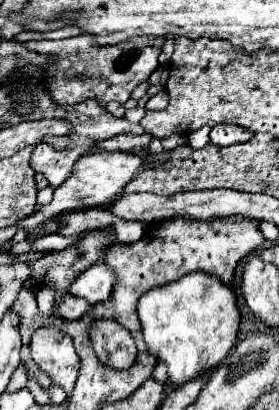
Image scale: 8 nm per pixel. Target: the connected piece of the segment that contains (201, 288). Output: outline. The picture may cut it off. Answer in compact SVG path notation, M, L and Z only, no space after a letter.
M192 272L142 294L138 300L138 318L148 352L168 366L168 380L182 386L194 376L216 368L234 348L240 310L232 290L224 282L204 272Z

